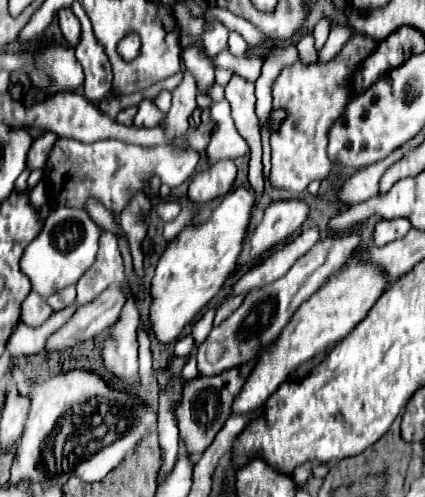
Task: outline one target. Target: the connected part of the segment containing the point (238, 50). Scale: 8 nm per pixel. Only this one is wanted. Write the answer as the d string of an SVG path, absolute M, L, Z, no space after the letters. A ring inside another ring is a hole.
M229 33L229 51L231 51L233 55L241 57L241 55L245 53L245 49L247 49L245 39L243 39L239 33Z

